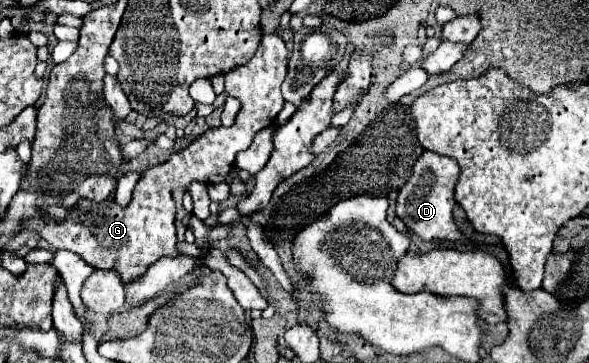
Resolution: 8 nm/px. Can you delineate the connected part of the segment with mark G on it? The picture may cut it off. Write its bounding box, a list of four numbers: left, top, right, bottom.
[21,35,287,283]

